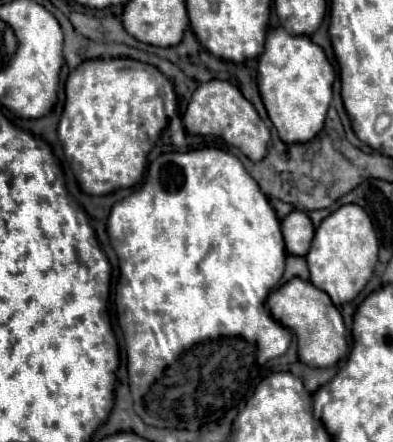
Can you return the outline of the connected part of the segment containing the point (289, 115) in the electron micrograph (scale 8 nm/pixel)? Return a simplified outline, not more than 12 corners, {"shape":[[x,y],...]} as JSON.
{"shape":[[268,33],[258,89],[284,143],[322,131],[334,67],[310,37]]}

